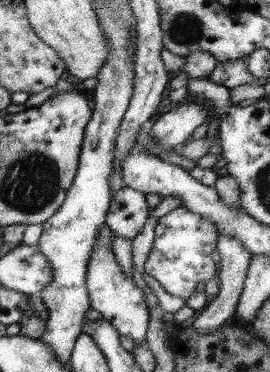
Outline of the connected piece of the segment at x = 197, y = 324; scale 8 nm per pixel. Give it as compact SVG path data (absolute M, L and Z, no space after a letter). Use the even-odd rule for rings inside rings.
M223 234L217 237L217 249L220 254L220 263L218 263L218 275L219 287L218 294L213 298L209 298L205 307L200 310L198 317L194 319L190 329L196 331L196 333L208 333L208 331L214 331L218 327L222 327L228 319L234 317L237 303L240 299L243 285L247 276L247 269L251 260L252 255L237 241Z

